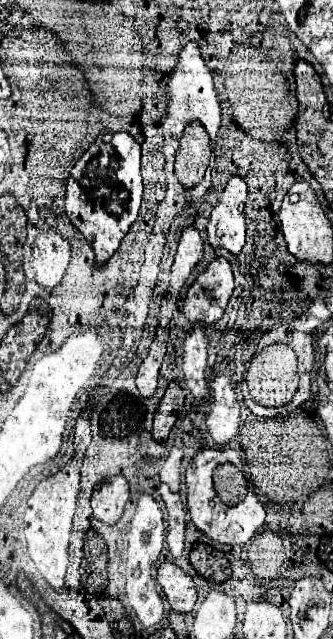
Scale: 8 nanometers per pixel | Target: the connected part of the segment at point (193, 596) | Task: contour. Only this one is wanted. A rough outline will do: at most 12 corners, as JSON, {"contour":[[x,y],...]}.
{"contour":[[175,563],[157,569],[171,609],[187,613],[197,601],[193,579]]}

